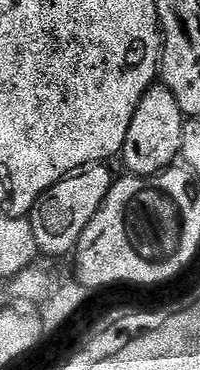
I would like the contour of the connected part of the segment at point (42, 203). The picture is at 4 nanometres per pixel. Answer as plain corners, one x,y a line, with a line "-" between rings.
101,163
63,177
36,200
30,220
34,227
36,247
41,254
60,257
63,253
71,254
75,250
82,231
86,231
90,219
98,215
98,207
102,207
106,195
110,195
114,174
108,168
107,164

